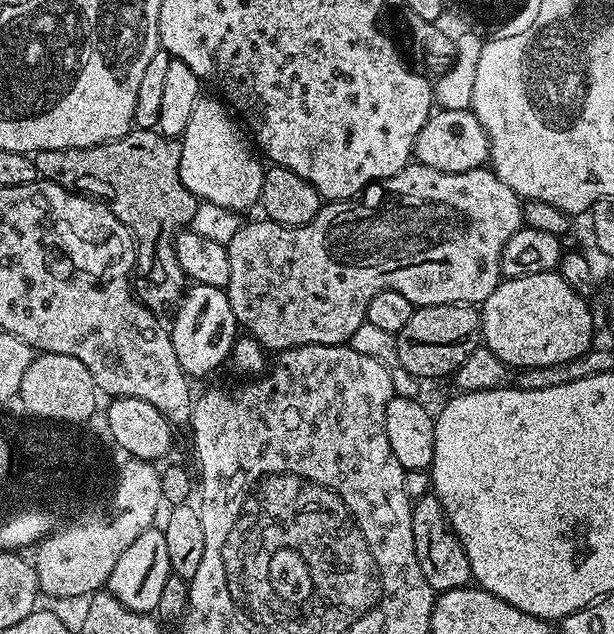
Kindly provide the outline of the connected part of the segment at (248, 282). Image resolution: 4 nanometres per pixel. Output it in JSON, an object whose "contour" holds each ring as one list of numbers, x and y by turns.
{"contour":[[408,163,397,175,389,175,383,181,374,181,365,190,365,198,349,201,333,201,324,204,318,215,308,225,279,225,275,221,258,219,252,225,240,224,237,235,228,241,227,254,229,255,229,283,226,287,226,295,229,299,229,307,233,307,233,315,240,326,243,325,248,334,254,337,264,350,282,351,296,349,298,345,341,345,350,342,353,331,361,327,367,320,367,308,382,289,397,291,409,299,417,307,425,305,473,305,478,306,499,286,501,274,499,265,503,262,503,248,505,243,519,229,524,228,523,201,512,189,505,187,501,179,492,173,490,168,474,169,473,171,461,171,460,173,446,173,437,171,428,165]]}

